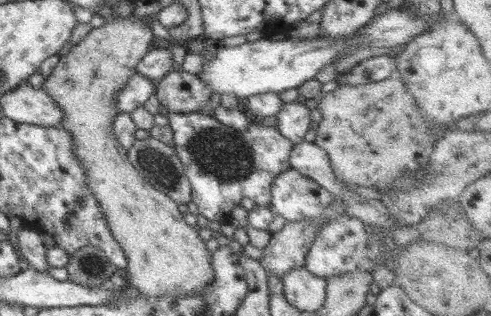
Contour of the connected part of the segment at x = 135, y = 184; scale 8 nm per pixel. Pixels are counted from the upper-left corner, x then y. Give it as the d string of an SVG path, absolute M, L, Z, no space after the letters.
M122 19L93 28L78 44L67 47L64 53L61 53L55 69L44 80L40 89L51 96L64 113L60 126L72 135L74 141L72 150L80 165L83 166L86 185L97 198L112 236L122 247L128 259L127 287L135 288L139 294L152 300L161 296L180 298L199 295L204 287L213 281L214 271L211 251L207 249L205 241L199 237L192 226L185 223L177 204L139 175L139 172L129 163L126 149L120 146L113 135L115 116L120 112L117 107L119 92L136 74L135 68L139 60L143 59L149 51L149 45L154 38L151 27L141 22L141 19Z

